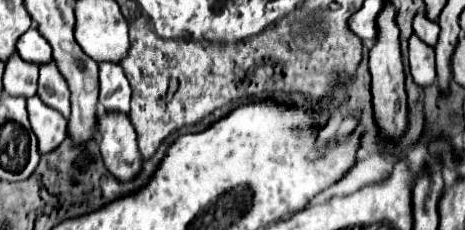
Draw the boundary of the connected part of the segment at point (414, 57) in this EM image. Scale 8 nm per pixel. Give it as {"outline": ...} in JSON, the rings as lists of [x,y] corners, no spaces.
{"outline":[[[418,35],[410,37],[410,73],[420,87],[428,87],[436,81],[436,53]]]}

